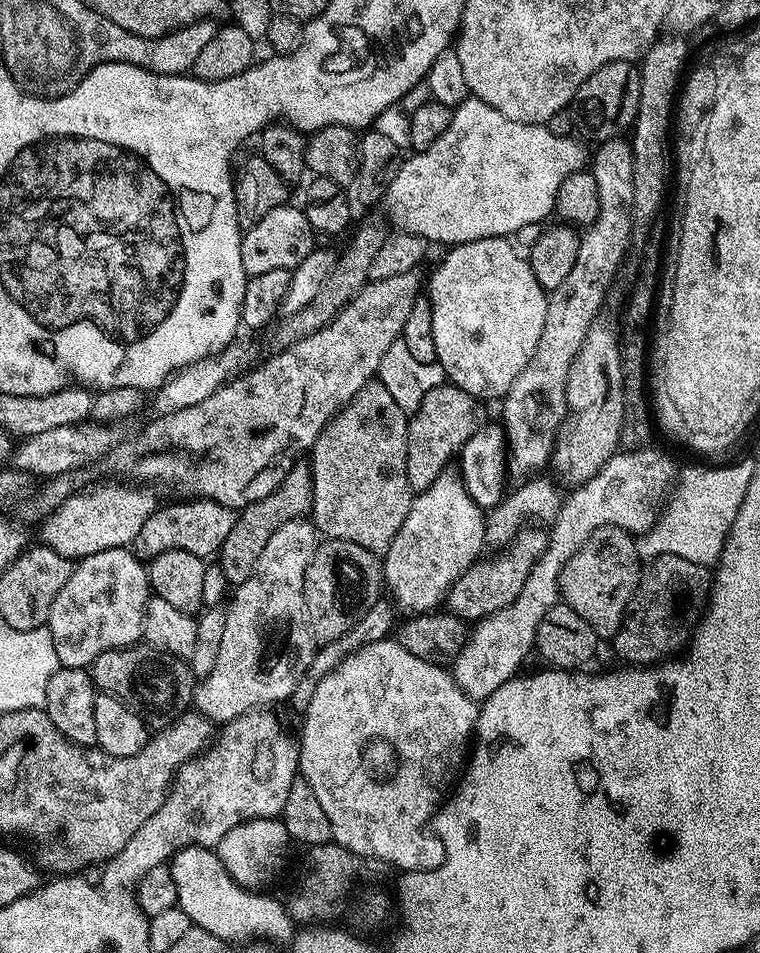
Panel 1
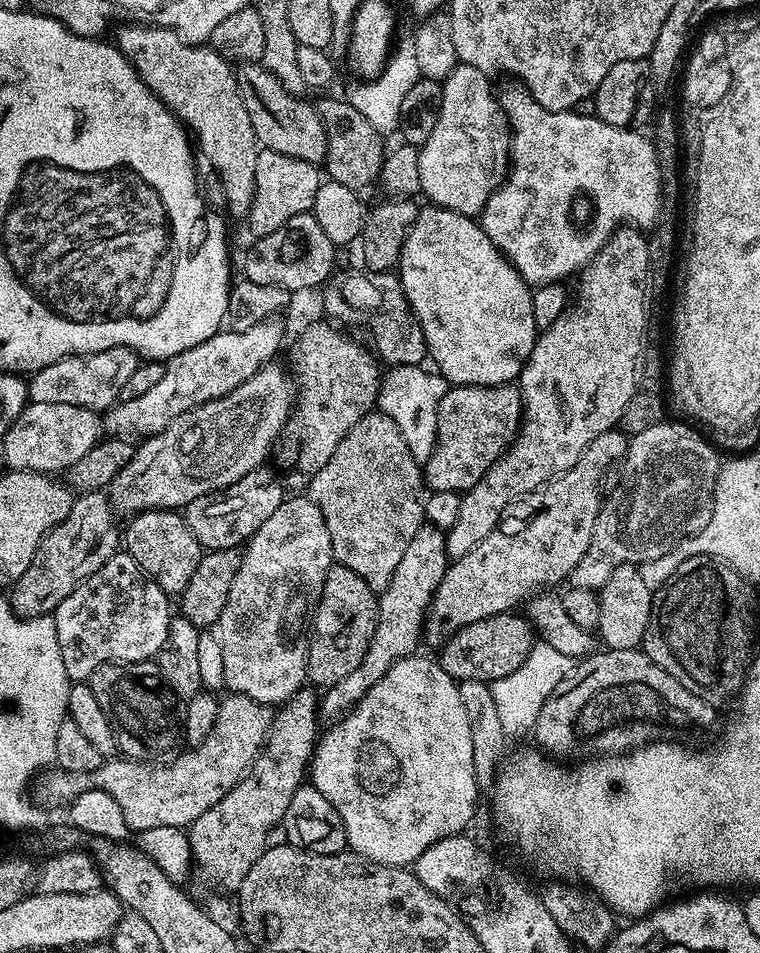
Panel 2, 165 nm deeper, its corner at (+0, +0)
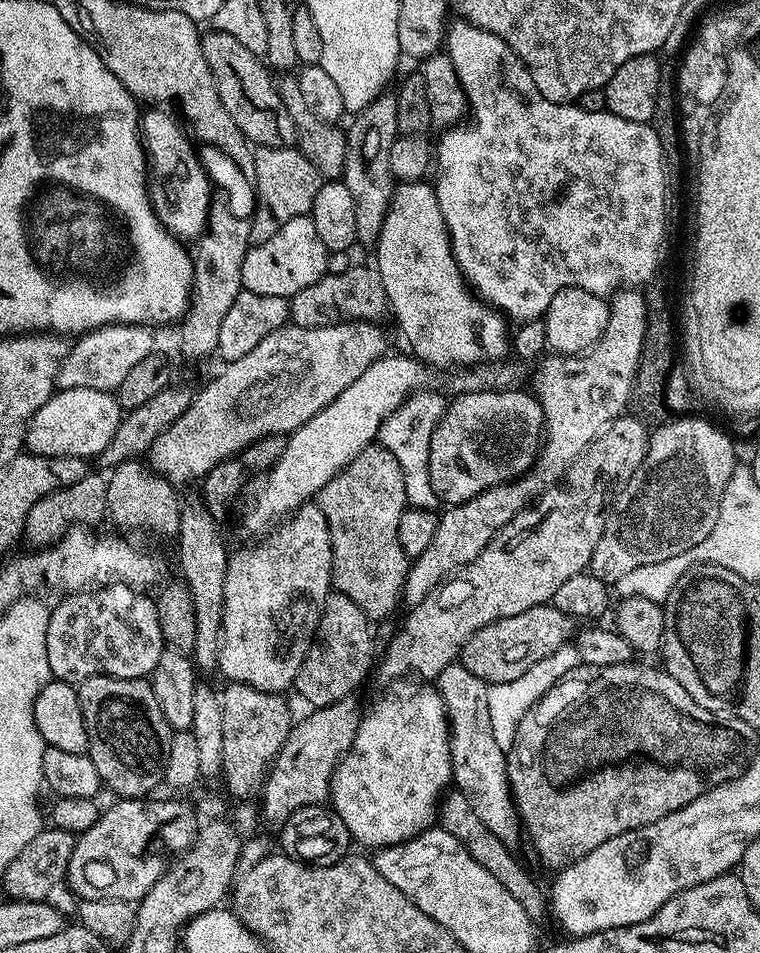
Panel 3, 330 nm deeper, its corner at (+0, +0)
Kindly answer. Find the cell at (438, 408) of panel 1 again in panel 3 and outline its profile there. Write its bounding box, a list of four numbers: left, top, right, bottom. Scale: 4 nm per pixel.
[428,390,544,505]

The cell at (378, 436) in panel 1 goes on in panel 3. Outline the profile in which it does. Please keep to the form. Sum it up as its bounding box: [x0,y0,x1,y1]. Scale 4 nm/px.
[314,447,410,620]

